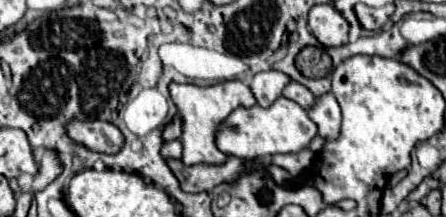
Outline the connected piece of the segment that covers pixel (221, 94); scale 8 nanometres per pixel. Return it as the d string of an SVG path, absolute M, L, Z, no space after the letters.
M228 80L214 86L194 86L194 84L170 84L170 96L178 108L178 114L182 118L182 136L180 142L184 146L182 162L186 166L194 164L212 164L212 162L224 162L228 158L224 152L216 150L216 126L236 110L236 106L254 106L256 98L252 90L240 82L240 80Z

